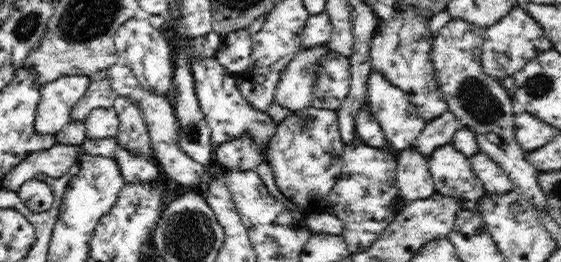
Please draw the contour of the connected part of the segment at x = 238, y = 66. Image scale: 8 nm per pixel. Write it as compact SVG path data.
M243 28L222 36L215 57L227 71L238 74L249 67L251 54L252 34Z

